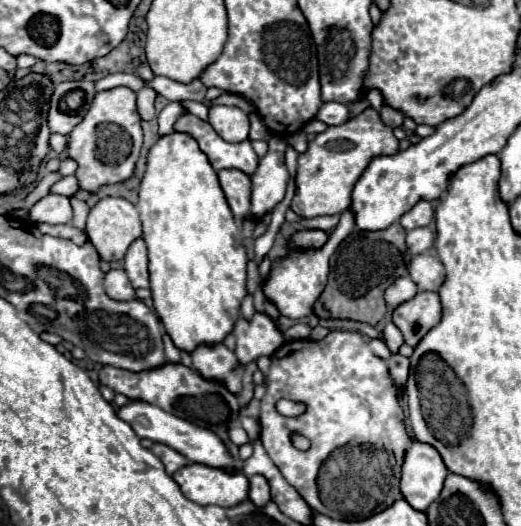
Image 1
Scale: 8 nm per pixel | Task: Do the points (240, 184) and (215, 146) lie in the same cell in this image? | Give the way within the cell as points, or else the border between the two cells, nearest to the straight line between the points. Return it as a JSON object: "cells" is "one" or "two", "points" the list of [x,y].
{"cells":"two","points":[[217,171],[235,168],[238,170],[242,170],[242,172],[245,172],[246,174],[248,174],[248,176],[251,177]]}

